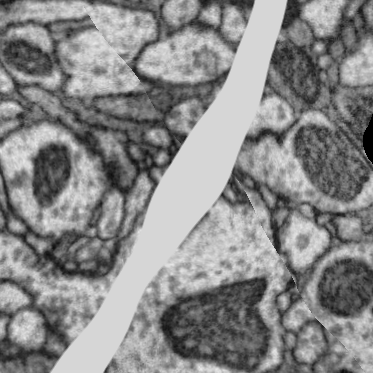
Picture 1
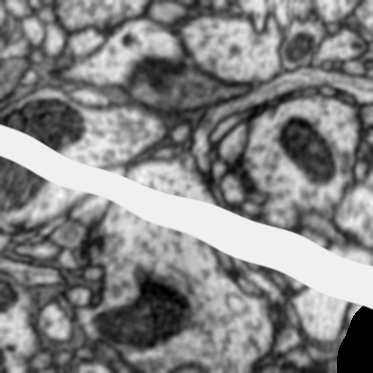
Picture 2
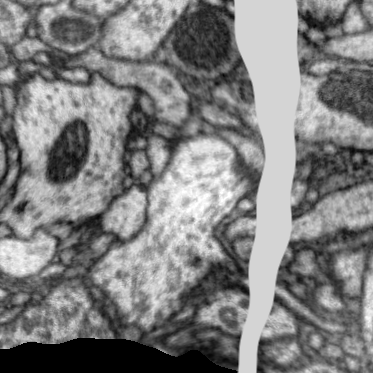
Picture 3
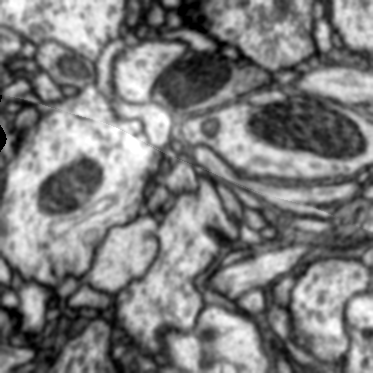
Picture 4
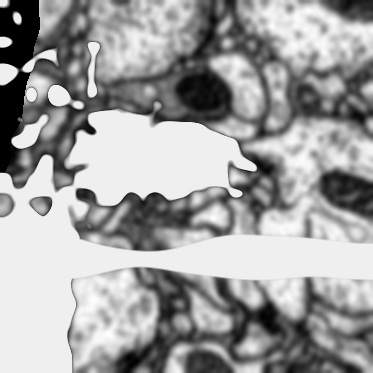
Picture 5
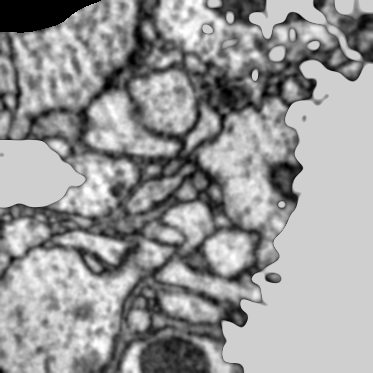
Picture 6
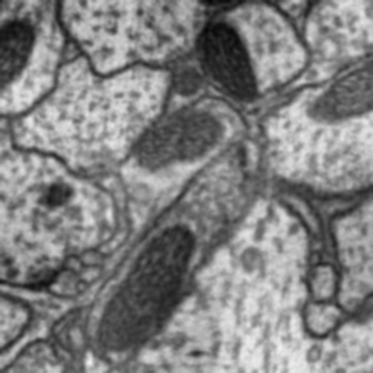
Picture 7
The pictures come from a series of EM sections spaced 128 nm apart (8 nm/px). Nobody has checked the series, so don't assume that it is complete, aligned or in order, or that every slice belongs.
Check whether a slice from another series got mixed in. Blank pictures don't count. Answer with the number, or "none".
7

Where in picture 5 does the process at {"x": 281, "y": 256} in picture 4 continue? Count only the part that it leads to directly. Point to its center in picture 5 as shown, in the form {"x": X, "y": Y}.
{"x": 206, "y": 318}

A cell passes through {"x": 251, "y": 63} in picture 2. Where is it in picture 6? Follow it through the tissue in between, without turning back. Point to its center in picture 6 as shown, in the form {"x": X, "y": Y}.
{"x": 166, "y": 101}

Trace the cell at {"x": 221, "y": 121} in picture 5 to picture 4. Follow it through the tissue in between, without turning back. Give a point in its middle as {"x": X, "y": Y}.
{"x": 157, "y": 123}

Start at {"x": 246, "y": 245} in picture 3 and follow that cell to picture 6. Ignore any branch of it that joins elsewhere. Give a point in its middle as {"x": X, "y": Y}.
{"x": 138, "y": 320}

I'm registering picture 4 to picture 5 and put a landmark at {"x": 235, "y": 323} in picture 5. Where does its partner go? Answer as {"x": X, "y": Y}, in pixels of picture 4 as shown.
{"x": 183, "y": 282}

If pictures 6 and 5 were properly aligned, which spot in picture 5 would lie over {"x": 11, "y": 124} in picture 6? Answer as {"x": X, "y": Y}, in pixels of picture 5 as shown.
{"x": 78, "y": 78}

